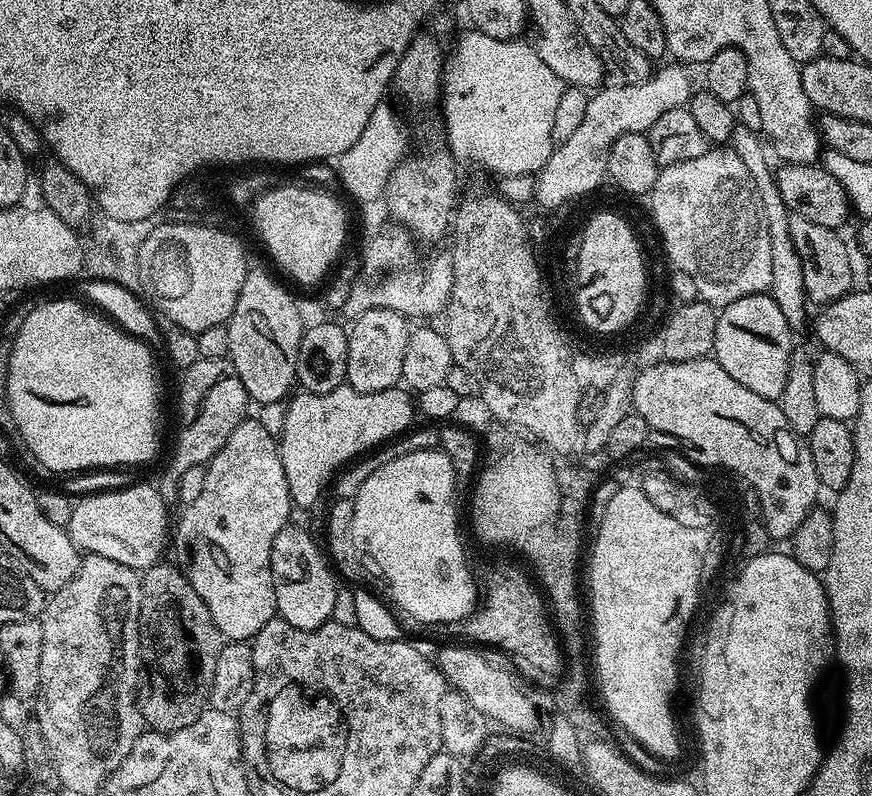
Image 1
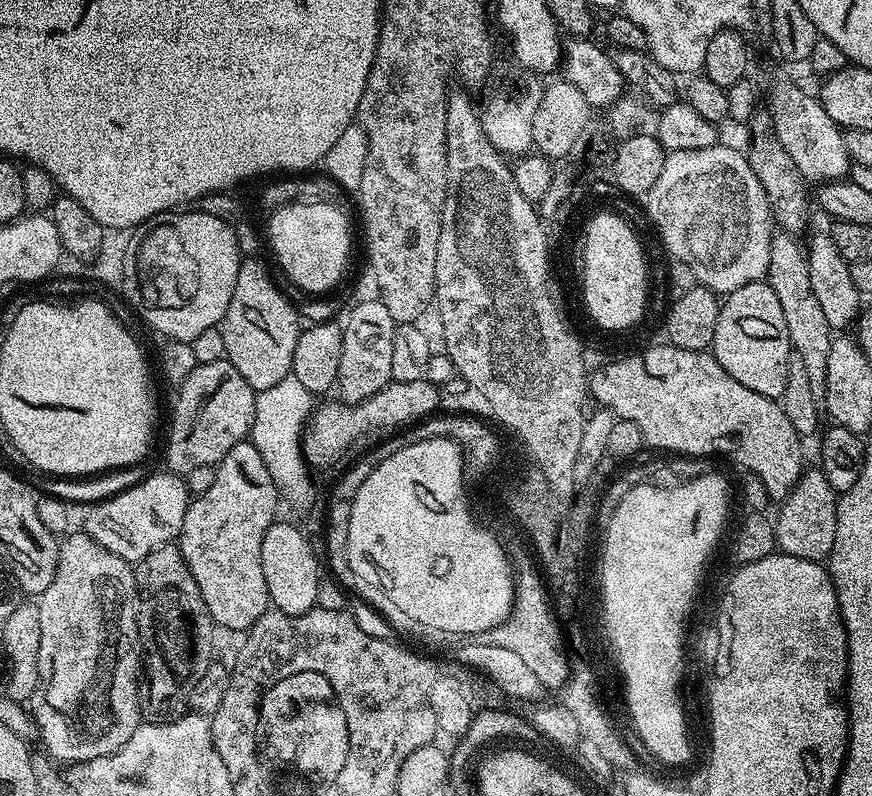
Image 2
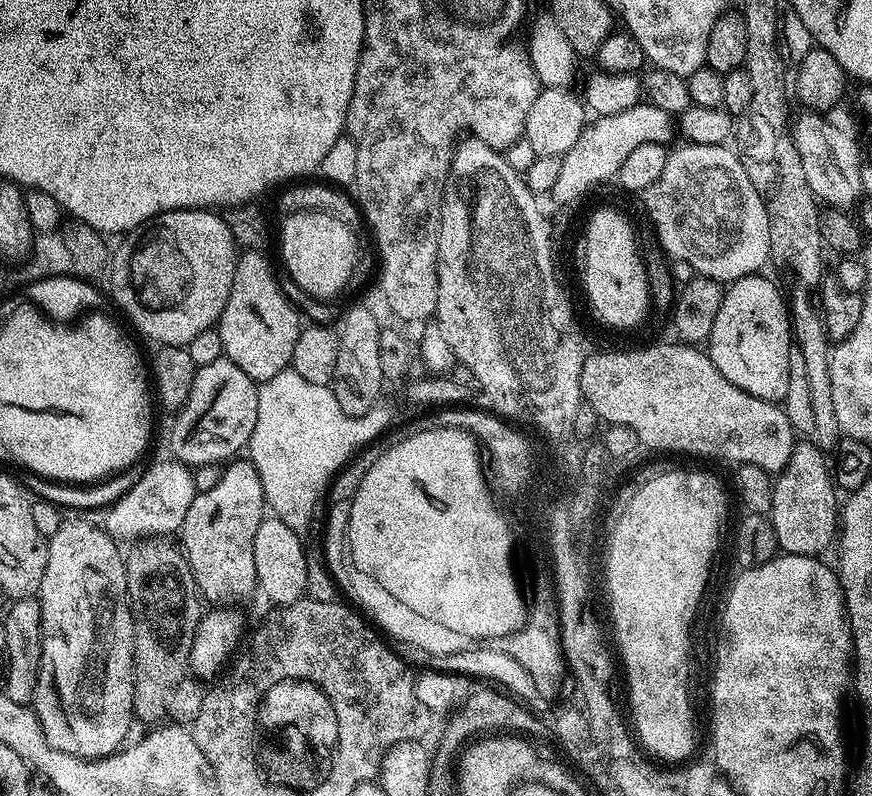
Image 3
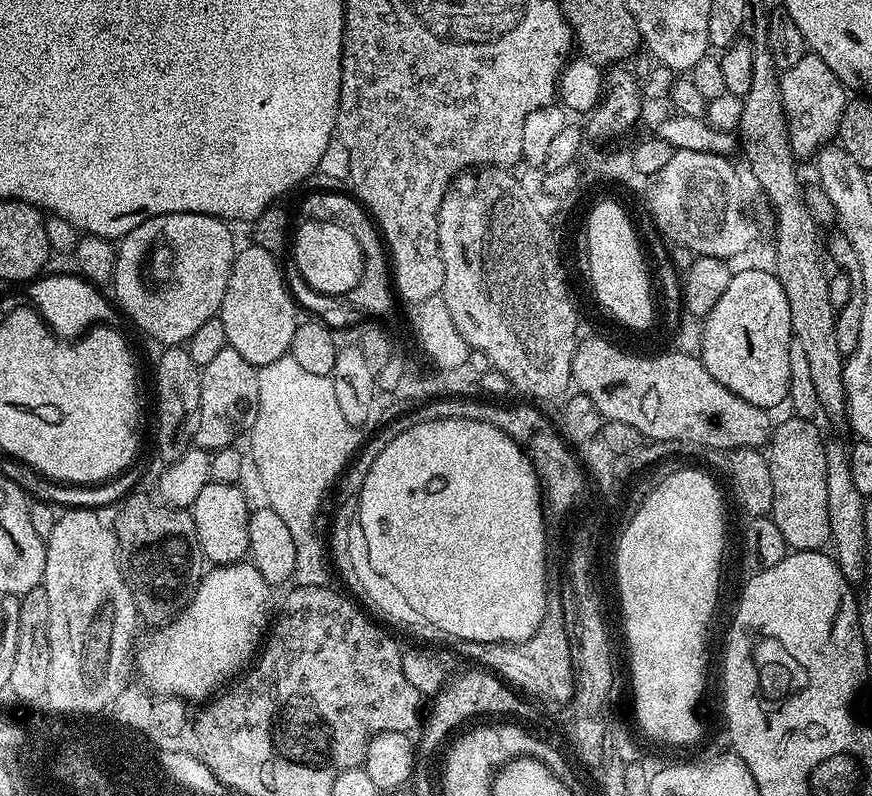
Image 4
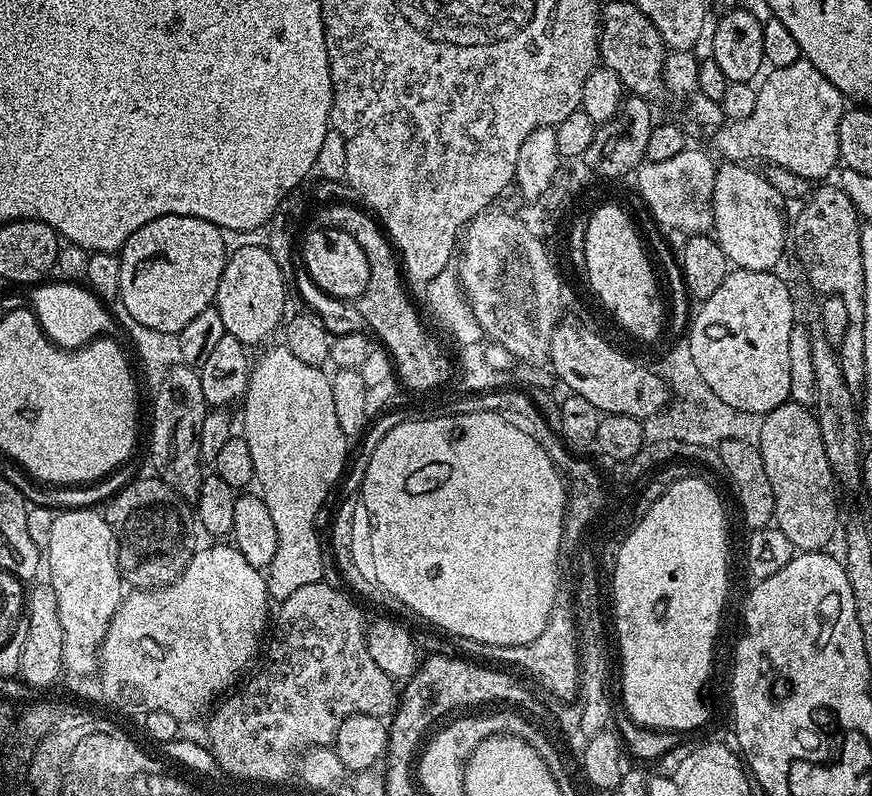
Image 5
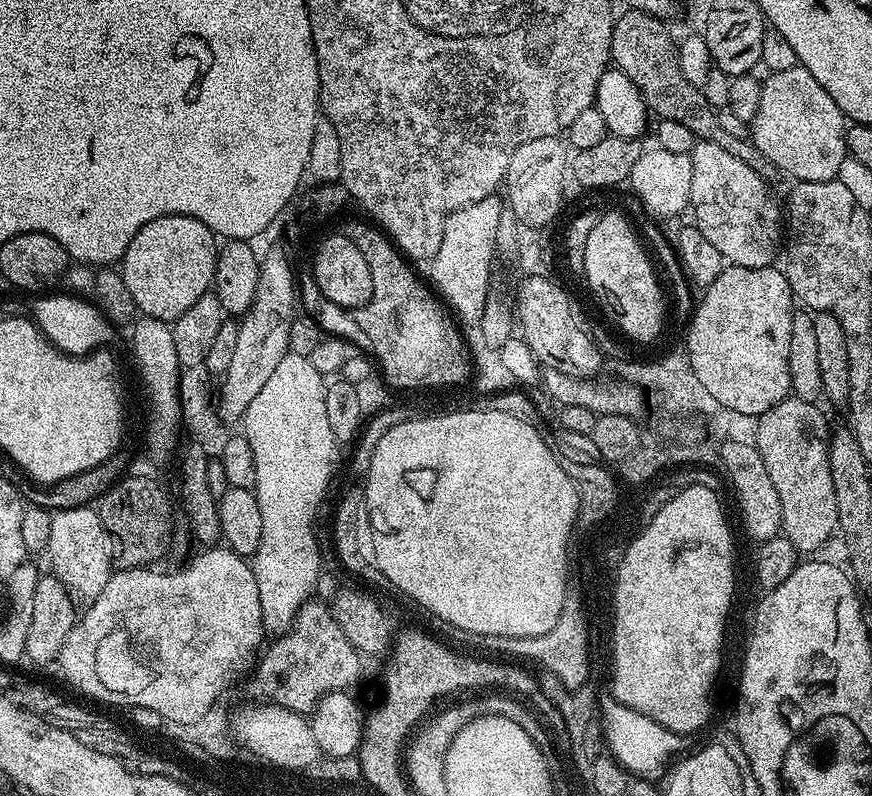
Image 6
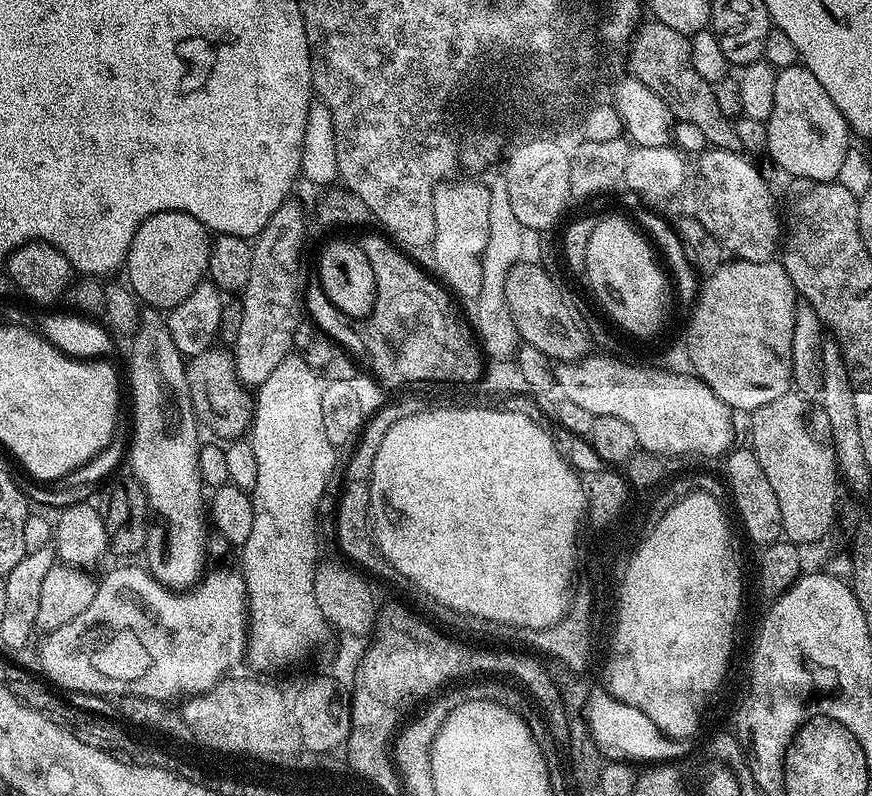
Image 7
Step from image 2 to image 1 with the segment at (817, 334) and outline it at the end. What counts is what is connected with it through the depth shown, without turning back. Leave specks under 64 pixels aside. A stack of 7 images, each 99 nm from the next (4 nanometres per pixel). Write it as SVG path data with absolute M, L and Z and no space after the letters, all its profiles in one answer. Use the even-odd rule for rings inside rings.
M737 123L732 131L731 145L750 172L750 178L758 190L759 202L763 206L763 214L767 219L768 249L771 250L771 286L770 294L774 302L778 302L778 310L786 314L786 322L793 330L800 330L804 323L809 323L810 301L805 290L805 280L802 278L801 259L794 250L793 238L790 237L789 222L791 212L782 200L782 194L778 192L776 177L772 165L768 160L770 150L764 138L757 132L750 130L745 124Z

